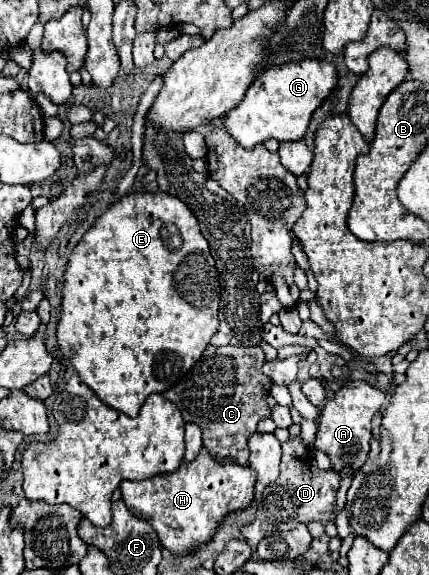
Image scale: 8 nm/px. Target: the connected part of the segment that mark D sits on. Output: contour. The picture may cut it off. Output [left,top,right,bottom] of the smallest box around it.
[242,436,342,548]

